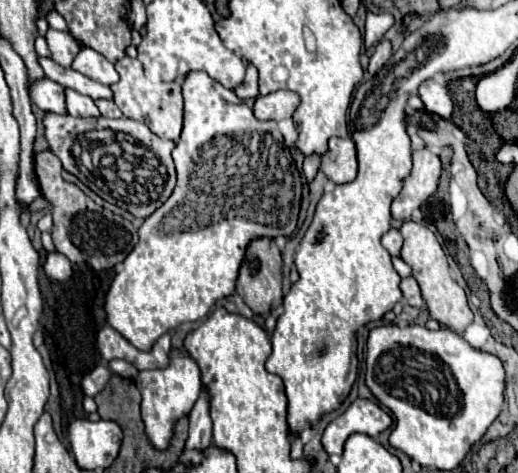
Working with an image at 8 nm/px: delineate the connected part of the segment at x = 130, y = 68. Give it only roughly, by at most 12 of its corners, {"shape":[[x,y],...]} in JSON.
{"shape":[[116,63],[114,103],[158,137],[178,141],[182,83],[148,83],[142,63]]}

